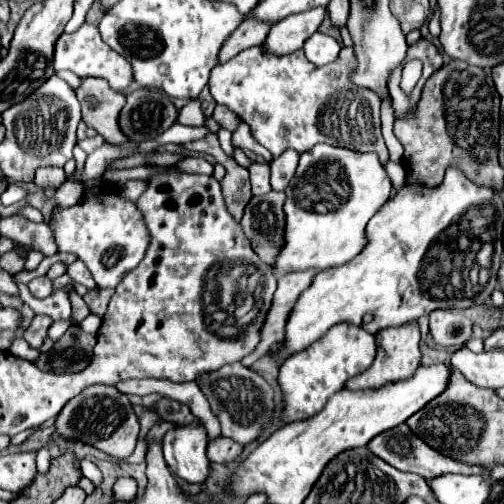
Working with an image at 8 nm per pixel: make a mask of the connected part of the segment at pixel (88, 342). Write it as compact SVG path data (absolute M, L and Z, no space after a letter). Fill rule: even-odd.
M70 325L48 353L40 353L36 367L50 373L80 373L90 365L94 345L94 335L84 333L78 325Z

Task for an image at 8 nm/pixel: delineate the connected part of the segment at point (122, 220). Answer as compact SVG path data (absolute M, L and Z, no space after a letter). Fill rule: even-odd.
M104 189L96 197L84 197L80 203L56 209L48 223L60 253L74 253L90 269L98 287L116 287L132 271L148 249L148 229L134 201L124 199L116 189Z

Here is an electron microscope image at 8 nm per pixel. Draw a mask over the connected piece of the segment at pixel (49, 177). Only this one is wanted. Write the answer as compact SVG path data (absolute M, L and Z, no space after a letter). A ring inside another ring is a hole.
M50 165L48 167L40 167L40 169L36 169L34 185L36 187L50 185L52 189L58 189L62 185L64 177L66 177L66 173L64 173L62 167L50 167Z

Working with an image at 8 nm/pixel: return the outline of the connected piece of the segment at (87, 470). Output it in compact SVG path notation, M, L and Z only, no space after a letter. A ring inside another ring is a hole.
M82 459L82 461L80 461L80 469L82 469L82 475L88 477L88 479L94 483L94 487L98 487L98 485L102 483L102 471L100 471L92 461Z

